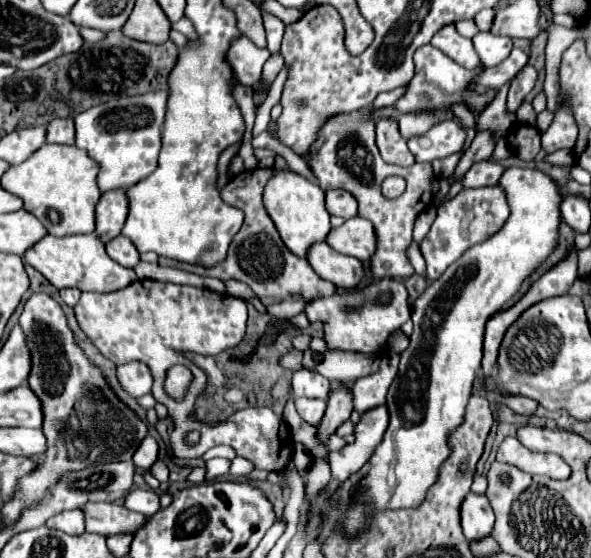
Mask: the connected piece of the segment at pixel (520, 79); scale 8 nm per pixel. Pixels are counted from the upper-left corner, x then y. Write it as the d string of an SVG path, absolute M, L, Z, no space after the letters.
M526 65L526 69L522 69L522 73L516 75L516 79L512 81L512 87L508 91L508 101L506 101L506 111L508 113L518 111L524 97L534 89L536 79L538 79L538 71L532 65Z

